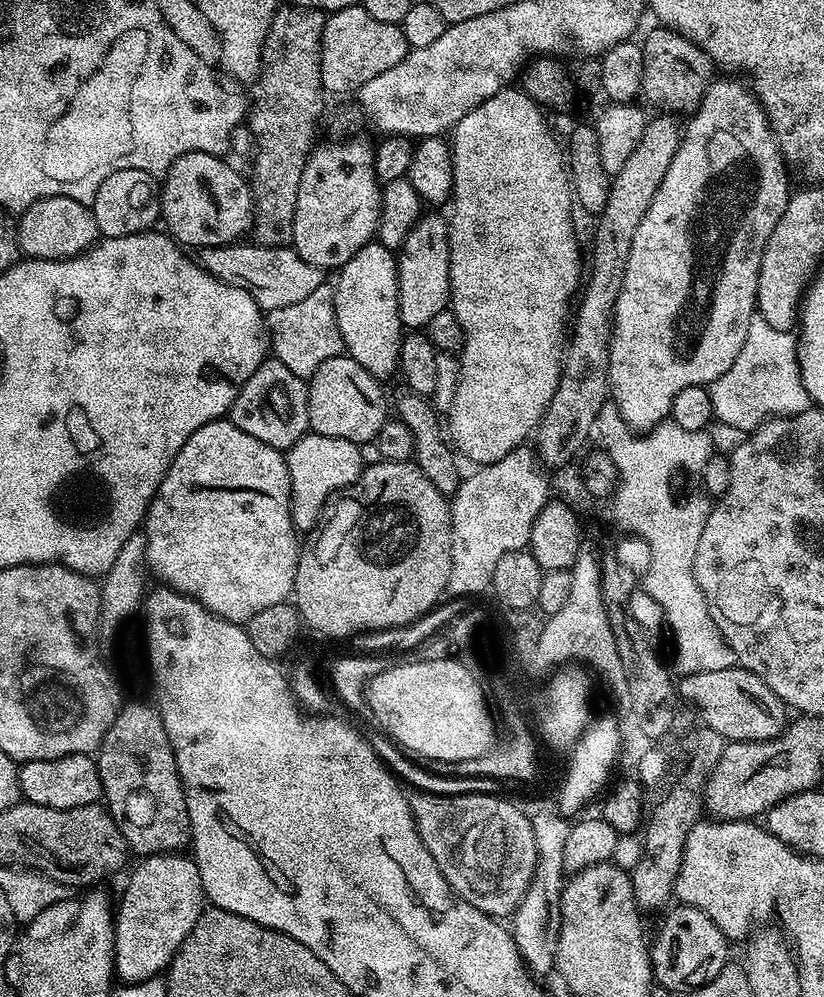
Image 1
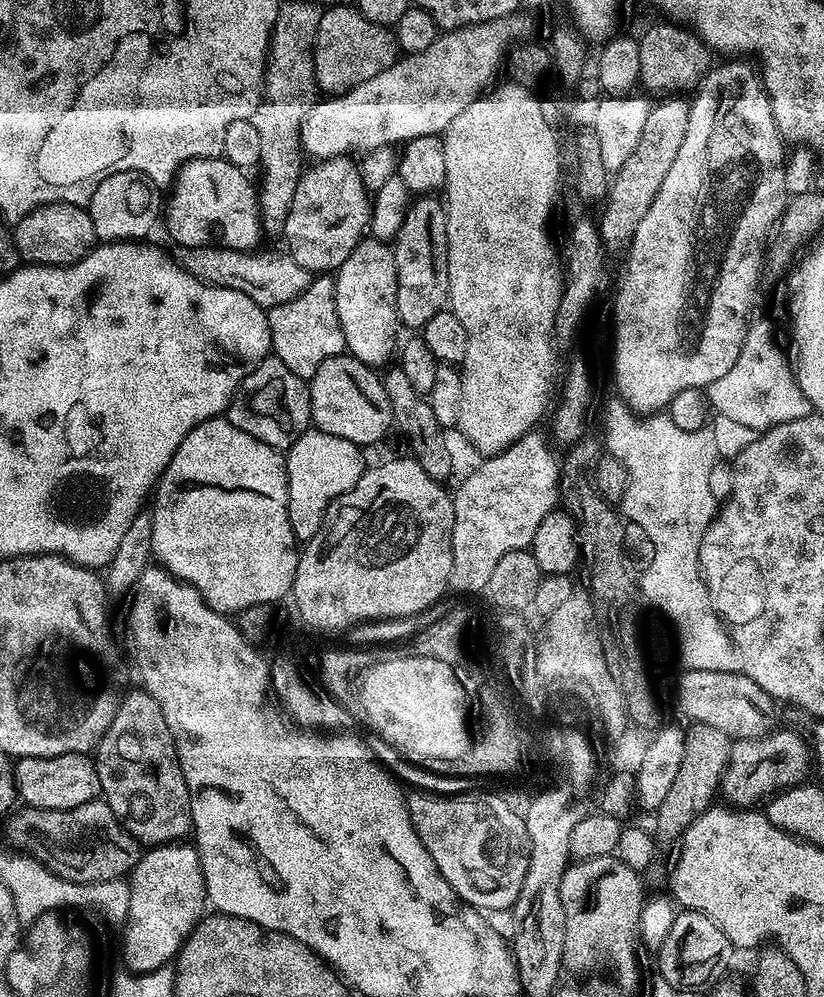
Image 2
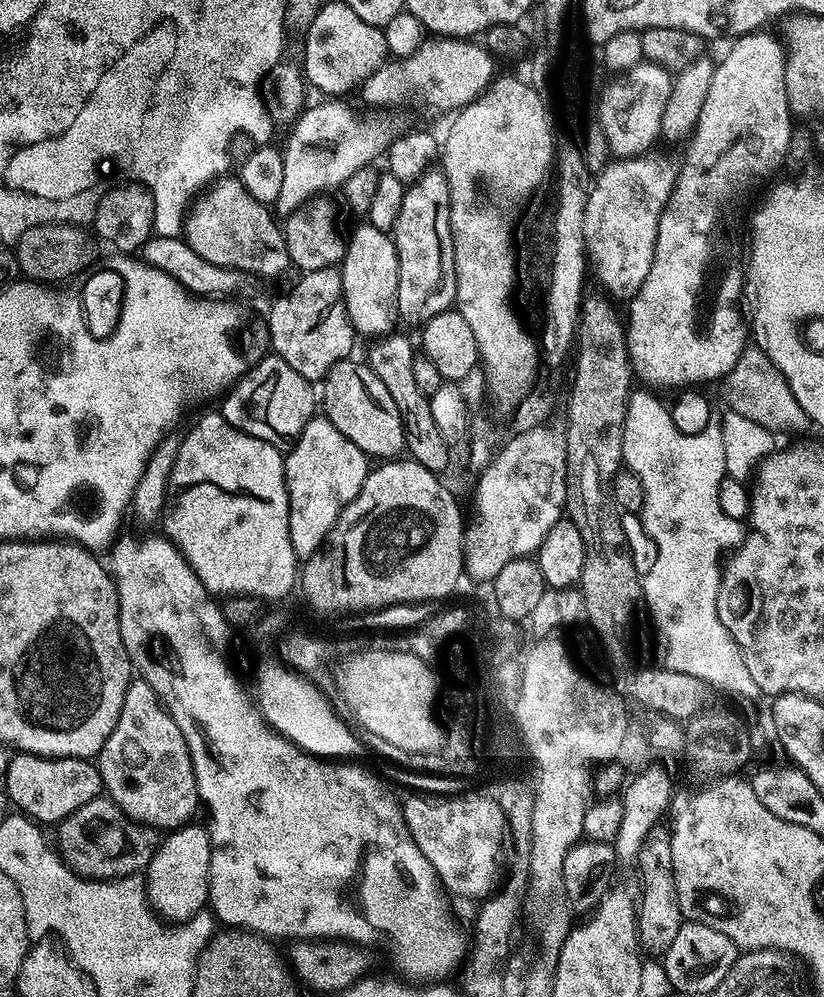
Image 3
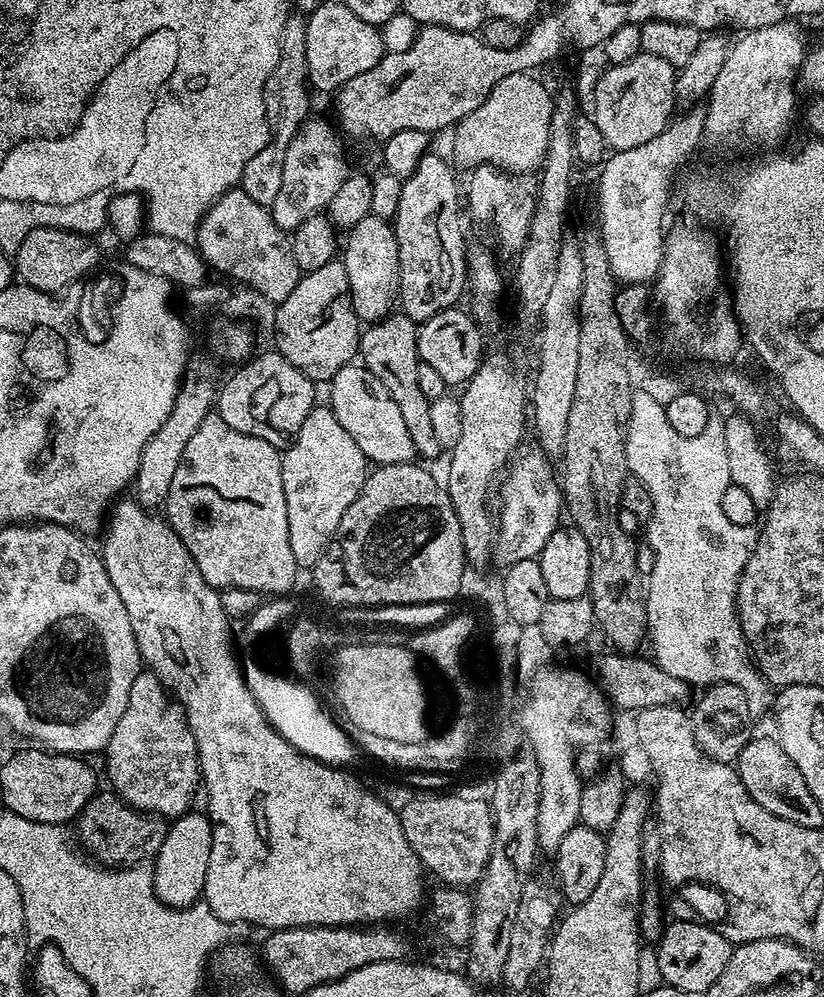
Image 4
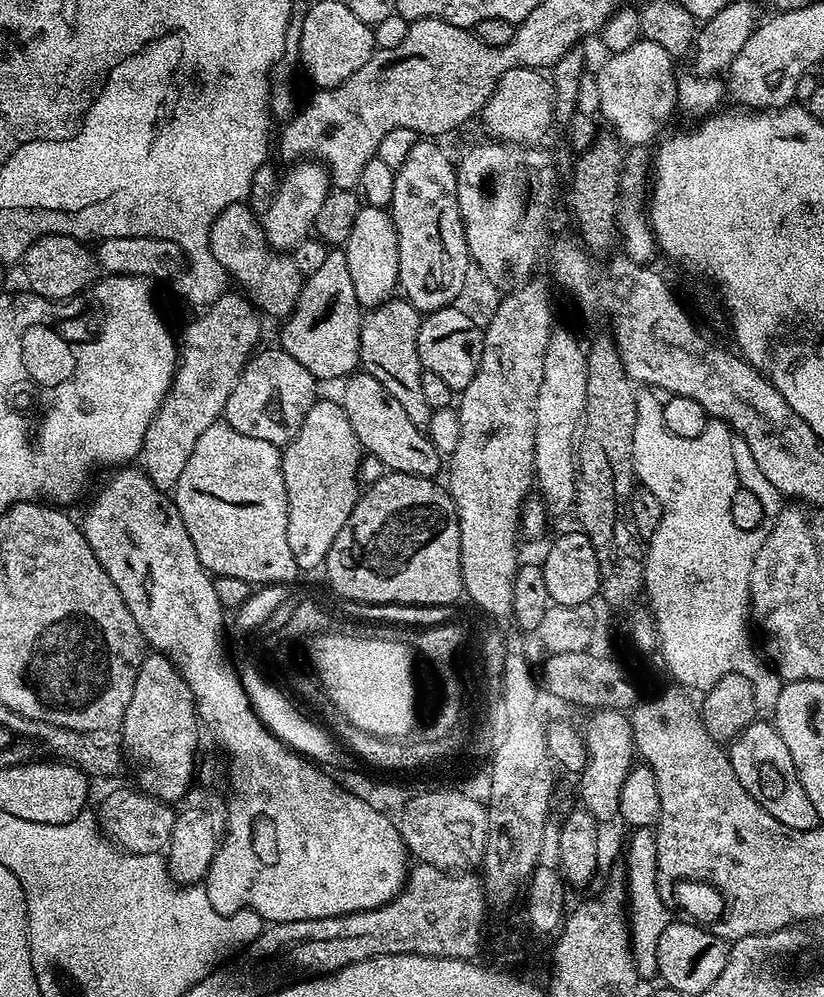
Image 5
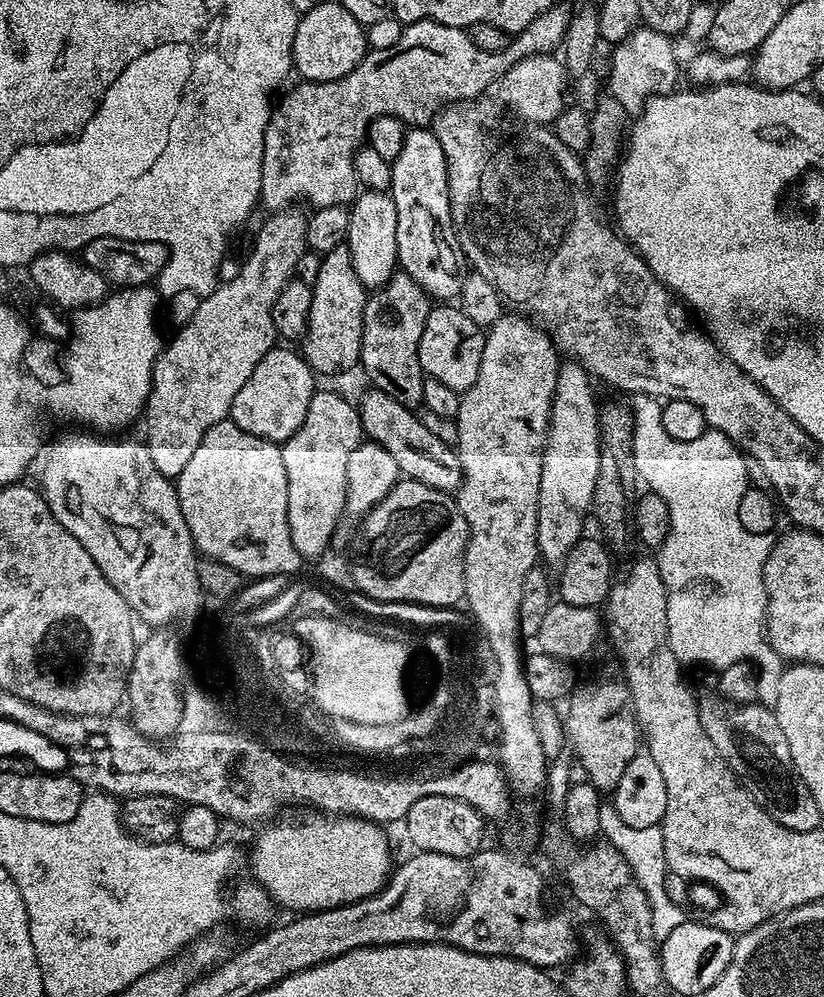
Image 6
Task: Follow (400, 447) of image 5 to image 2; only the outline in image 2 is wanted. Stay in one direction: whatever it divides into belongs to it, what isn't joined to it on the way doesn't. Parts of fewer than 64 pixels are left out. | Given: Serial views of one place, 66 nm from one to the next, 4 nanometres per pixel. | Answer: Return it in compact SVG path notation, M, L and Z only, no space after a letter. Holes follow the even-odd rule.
M351 354L326 358L308 384L312 424L326 434L346 438L361 446L376 444L388 431L393 431L392 403L377 369L364 364Z

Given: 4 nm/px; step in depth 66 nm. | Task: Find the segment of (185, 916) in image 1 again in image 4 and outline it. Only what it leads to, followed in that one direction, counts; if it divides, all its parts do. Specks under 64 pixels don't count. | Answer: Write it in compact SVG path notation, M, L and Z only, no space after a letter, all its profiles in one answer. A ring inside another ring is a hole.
M189 810L175 817L165 834L162 846L156 852L150 871L156 897L171 908L188 908L201 899L206 886L206 870L210 866L212 822L203 811Z

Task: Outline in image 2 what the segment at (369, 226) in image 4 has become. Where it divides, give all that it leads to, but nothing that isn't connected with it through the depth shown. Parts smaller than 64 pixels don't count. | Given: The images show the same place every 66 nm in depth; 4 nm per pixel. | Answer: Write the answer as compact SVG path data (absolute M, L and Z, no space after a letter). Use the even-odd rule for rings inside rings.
M365 238L334 273L338 318L344 331L347 351L364 364L387 365L397 351L396 331L401 331L396 305L396 253L385 241Z

